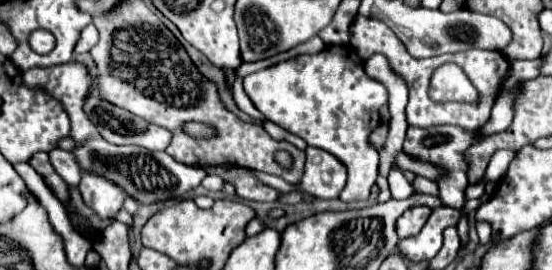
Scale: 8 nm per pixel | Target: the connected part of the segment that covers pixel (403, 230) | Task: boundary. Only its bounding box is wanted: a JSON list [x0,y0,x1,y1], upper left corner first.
[396,206,430,238]

